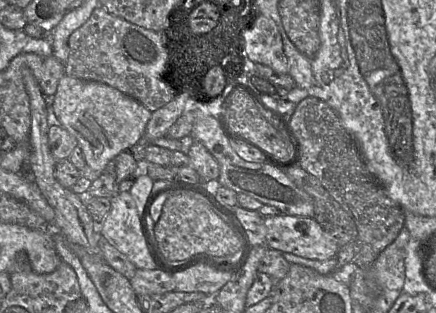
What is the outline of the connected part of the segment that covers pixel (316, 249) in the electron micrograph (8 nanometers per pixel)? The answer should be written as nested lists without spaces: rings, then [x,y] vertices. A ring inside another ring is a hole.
[[[281,214],[265,217],[264,222],[268,248],[319,261],[337,255],[339,246],[314,218]]]

